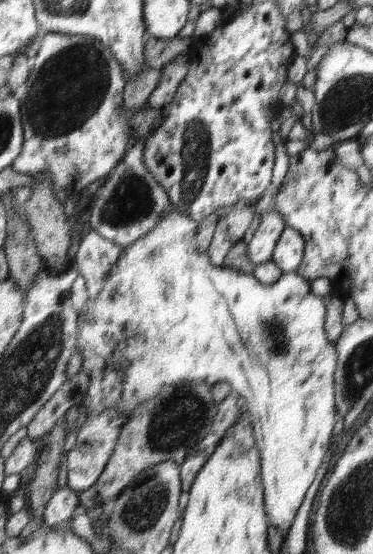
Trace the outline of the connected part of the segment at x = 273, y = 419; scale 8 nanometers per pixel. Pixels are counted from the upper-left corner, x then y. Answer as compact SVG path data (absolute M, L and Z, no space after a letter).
M173 207L173 210L165 214L149 233L142 235L136 242L124 246L119 259L106 275L108 278L102 287L102 292L96 298L85 302L80 309L77 316L79 337L75 349L79 349L83 357L81 372L87 372L91 381L89 381L87 393L79 407L87 411L88 418L97 417L107 410L119 410L119 412L126 413L128 419L139 404L159 396L163 388L175 382L203 380L209 383L209 386L217 382L227 382L232 390L245 398L246 403L243 409L252 419L253 436L257 449L260 451L260 476L265 493L265 514L267 514L270 525L276 525L277 531L286 535L332 443L333 429L337 421L337 404L335 404L337 352L336 347L325 336L325 303L321 296L313 294L310 281L299 275L297 271L283 273L275 283L264 284L253 273L243 273L224 265L214 266L209 261L206 252L199 253L196 250L197 230L198 222L190 215L178 212Z

